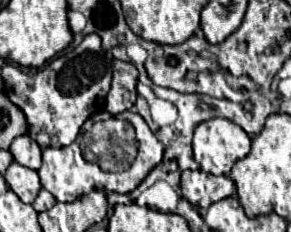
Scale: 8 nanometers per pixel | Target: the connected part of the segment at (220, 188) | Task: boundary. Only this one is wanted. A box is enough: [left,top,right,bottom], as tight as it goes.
[180,171,235,209]

